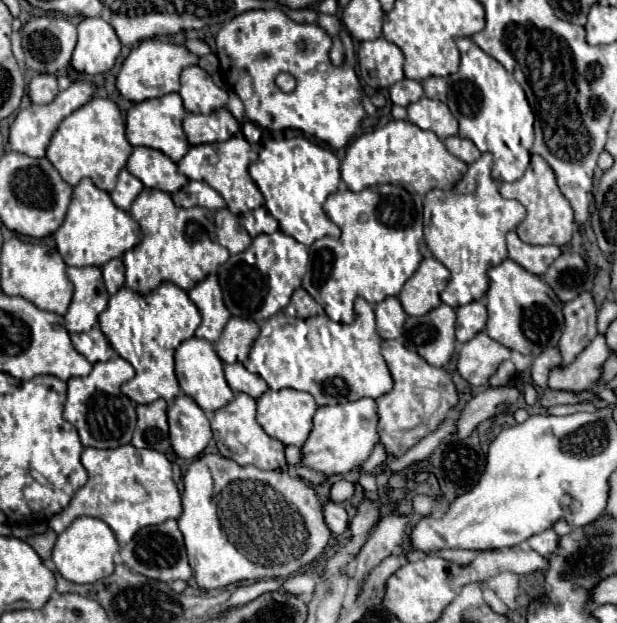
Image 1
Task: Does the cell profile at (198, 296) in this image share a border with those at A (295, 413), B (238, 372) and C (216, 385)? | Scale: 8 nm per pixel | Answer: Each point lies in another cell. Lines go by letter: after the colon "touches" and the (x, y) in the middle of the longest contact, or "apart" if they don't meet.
A: apart
B: apart
C: touches (203, 338)

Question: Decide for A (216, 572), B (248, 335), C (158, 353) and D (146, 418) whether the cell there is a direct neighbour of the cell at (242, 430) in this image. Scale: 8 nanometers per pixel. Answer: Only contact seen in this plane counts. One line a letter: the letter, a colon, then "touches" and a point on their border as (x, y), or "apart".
A: touches (249, 465)
B: apart
C: apart
D: apart

